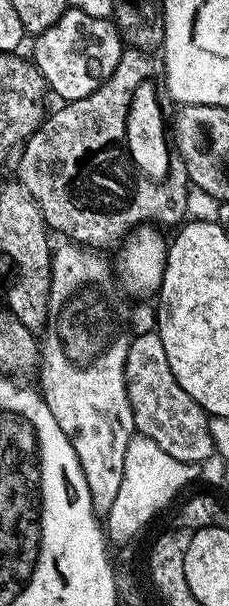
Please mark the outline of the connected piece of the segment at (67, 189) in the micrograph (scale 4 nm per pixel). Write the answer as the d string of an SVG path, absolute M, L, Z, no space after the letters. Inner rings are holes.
M123 49L120 64L107 82L80 100L59 105L59 110L26 139L16 178L32 192L55 235L67 234L71 243L91 248L117 247L143 224L155 222L166 227L187 217L186 197L191 187L185 173L174 172L168 181L154 181L139 173L126 148L126 117L133 93L138 84L164 70L163 63L154 57L144 50Z

